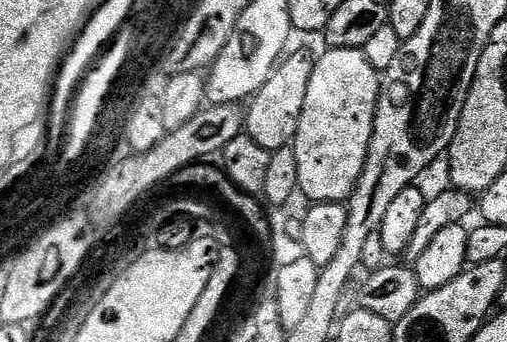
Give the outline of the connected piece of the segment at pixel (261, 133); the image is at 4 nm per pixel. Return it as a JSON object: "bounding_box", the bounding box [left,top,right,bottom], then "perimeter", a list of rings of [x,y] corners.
{"bounding_box":[243,53,314,151],"perimeter":[[[291,53],[278,64],[260,91],[253,94],[247,105],[249,114],[246,112],[243,117],[244,132],[255,139],[259,147],[270,151],[286,148],[297,134],[299,115],[303,115],[303,99],[307,95],[307,83],[311,83],[314,58],[305,53]]]}

